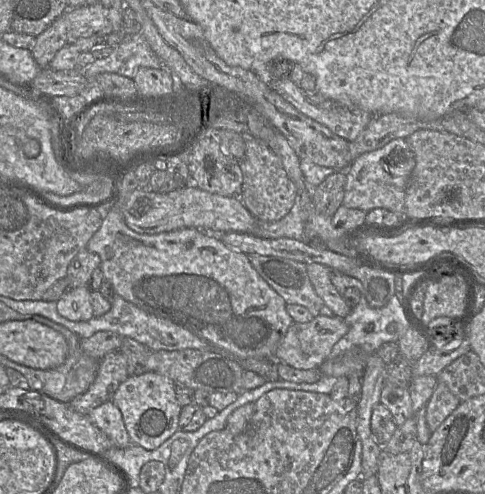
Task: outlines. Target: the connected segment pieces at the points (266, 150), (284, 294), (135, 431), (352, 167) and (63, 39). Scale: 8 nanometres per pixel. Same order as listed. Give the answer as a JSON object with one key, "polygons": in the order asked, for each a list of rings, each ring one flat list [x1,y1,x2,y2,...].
{"polygons":[[[245,136,245,155,239,161,243,174,243,182,239,198,249,212,257,219,265,222,283,218,294,205,297,189,286,174,280,158,265,142,251,136]],[[248,254,249,260,259,275,285,300,286,304,298,304,306,307,316,317,332,317,333,312,316,293,307,274,307,264,279,256]],[[148,371,128,376,115,391,111,400,120,410,131,443,154,450,179,429,182,406,175,394,175,383,159,373]],[[405,138,393,139,379,149,361,154,346,169,342,205,366,212,384,208,403,213,406,185,415,163,414,153]],[[63,13,44,32,36,37,31,50,33,58,41,69,49,67,56,53,69,44,67,18]]]}

